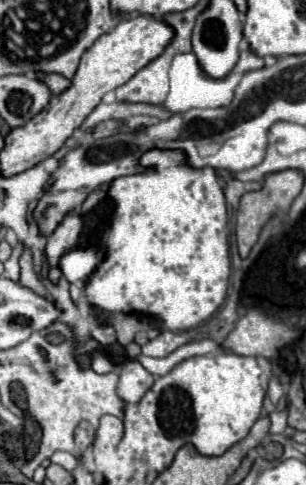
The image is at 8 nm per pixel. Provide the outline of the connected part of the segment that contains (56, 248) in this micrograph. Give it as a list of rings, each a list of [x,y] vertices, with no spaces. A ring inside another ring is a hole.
[[[74,211],[66,215],[66,219],[58,225],[58,229],[50,235],[46,243],[46,265],[48,265],[48,279],[50,283],[58,285],[62,271],[58,271],[58,259],[66,255],[66,251],[72,251],[78,243],[78,235],[82,229],[82,217]]]

